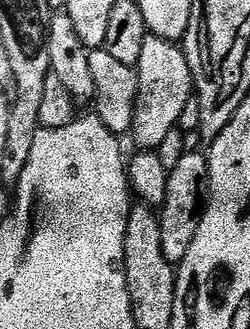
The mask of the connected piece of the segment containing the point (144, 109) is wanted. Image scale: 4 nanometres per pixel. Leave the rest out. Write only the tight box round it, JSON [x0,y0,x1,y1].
[130,34,195,150]

